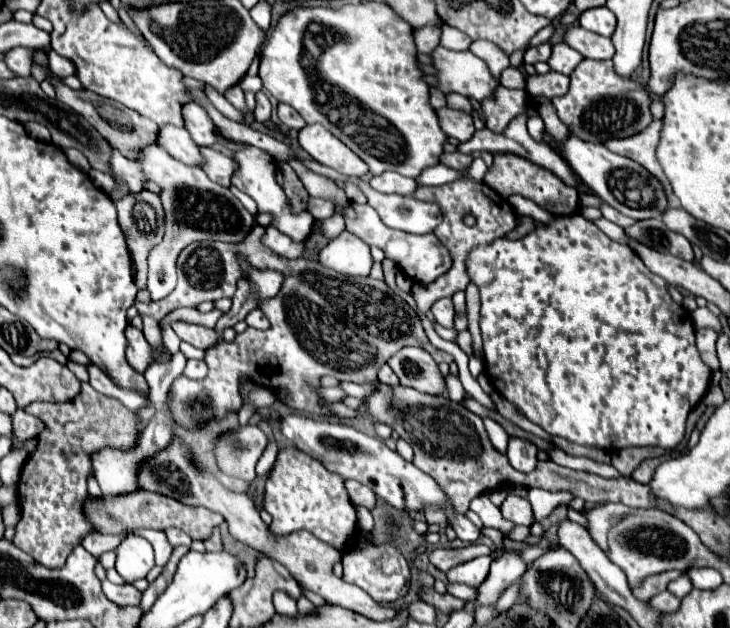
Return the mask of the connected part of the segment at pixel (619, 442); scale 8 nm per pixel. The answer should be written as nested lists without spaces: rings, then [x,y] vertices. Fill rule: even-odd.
[[[572,214],[572,216],[558,216],[548,226],[538,226],[524,238],[518,240],[498,238],[492,240],[490,244],[480,244],[478,248],[472,248],[472,252],[466,258],[466,270],[470,280],[478,286],[480,300],[482,300],[480,328],[484,340],[486,374],[490,376],[492,386],[534,424],[542,426],[552,436],[560,436],[570,442],[578,442],[586,446],[598,446],[604,450],[618,450],[630,446],[674,448],[684,438],[686,416],[706,394],[712,372],[702,362],[696,346],[696,329],[690,314],[670,298],[668,282],[662,280],[660,276],[654,276],[646,268],[646,264],[638,260],[632,248],[610,240],[596,224],[584,220],[580,214]]]

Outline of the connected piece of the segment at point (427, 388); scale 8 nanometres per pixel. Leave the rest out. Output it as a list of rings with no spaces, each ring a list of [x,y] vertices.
[[[402,348],[388,360],[402,386],[416,388],[426,394],[440,396],[446,392],[446,378],[436,360],[422,348]]]

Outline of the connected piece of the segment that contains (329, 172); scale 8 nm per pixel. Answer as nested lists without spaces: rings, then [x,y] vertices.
[[[302,160],[302,163],[312,171],[328,176],[333,180],[341,180],[343,182],[354,182],[360,186],[360,190],[366,194],[368,204],[378,212],[378,216],[382,218],[382,222],[394,230],[402,230],[402,232],[410,232],[410,234],[428,234],[432,232],[440,222],[442,222],[442,212],[438,208],[438,204],[432,202],[422,202],[422,200],[414,200],[410,196],[398,196],[398,194],[382,194],[382,192],[374,192],[374,188],[370,188],[370,184],[362,178],[344,176],[331,168],[325,167],[314,160]]]

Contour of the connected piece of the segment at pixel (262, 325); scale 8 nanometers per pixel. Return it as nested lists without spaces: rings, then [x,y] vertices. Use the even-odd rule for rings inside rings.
[[[254,308],[254,312],[248,312],[248,316],[246,316],[246,324],[252,326],[252,328],[260,328],[260,330],[266,330],[266,328],[270,326],[268,320],[266,320],[266,316],[262,314],[260,308]]]

